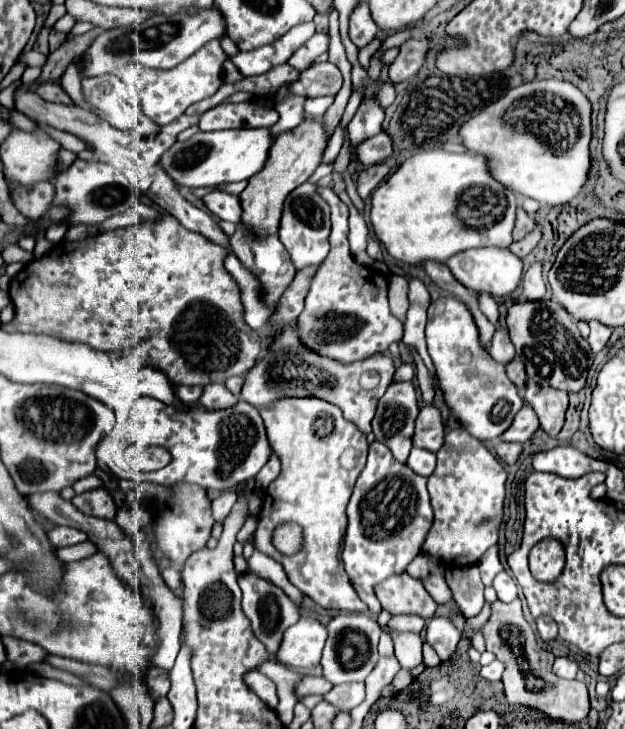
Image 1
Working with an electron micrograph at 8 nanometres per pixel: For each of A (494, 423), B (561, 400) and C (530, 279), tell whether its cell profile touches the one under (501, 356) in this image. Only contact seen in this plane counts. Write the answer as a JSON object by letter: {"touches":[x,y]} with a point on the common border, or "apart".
{"A":{"touches":[493,357]},"B":"apart","C":"apart"}

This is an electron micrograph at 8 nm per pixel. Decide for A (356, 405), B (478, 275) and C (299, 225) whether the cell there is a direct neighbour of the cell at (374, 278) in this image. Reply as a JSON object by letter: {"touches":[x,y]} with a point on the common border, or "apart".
{"A":{"touches":[329,356]},"B":"apart","C":{"touches":[325,257]}}

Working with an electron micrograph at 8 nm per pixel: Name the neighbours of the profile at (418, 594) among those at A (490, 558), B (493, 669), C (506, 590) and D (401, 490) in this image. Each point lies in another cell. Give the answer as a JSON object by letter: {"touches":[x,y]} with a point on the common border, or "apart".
{"A":"apart","B":"apart","C":"apart","D":{"touches":[379,583]}}

